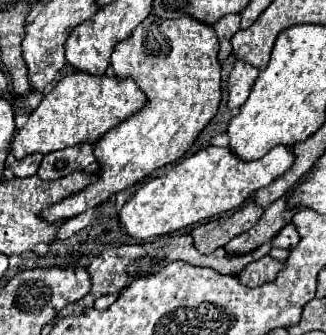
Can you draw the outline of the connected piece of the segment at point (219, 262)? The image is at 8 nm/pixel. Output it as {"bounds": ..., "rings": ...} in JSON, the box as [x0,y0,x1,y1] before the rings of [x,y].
{"bounds":[57,234,271,318],"rings":[[[183,234],[183,236],[161,236],[161,238],[153,240],[153,242],[125,244],[125,246],[117,246],[117,248],[107,248],[107,250],[103,250],[103,252],[91,262],[91,266],[89,266],[89,274],[91,274],[91,280],[93,280],[93,288],[91,288],[91,291],[81,300],[65,306],[57,316],[64,318],[76,312],[83,313],[87,308],[93,307],[93,300],[95,300],[95,298],[105,296],[105,294],[111,294],[111,292],[119,292],[119,290],[123,290],[125,286],[129,286],[135,278],[139,278],[139,276],[149,276],[149,274],[161,270],[163,266],[167,266],[169,262],[175,262],[175,260],[183,260],[183,262],[187,262],[187,264],[191,264],[191,266],[213,268],[213,270],[217,270],[217,272],[221,272],[221,274],[227,274],[227,276],[239,276],[239,272],[241,272],[247,264],[251,264],[251,262],[267,256],[269,250],[271,250],[271,242],[259,246],[255,252],[251,252],[251,254],[247,254],[247,256],[239,256],[239,258],[237,258],[237,256],[235,256],[235,258],[233,258],[233,256],[227,256],[227,252],[225,252],[223,248],[215,250],[213,254],[199,254],[199,252],[195,250],[195,246],[193,246],[193,236],[191,236],[191,234]]]}

